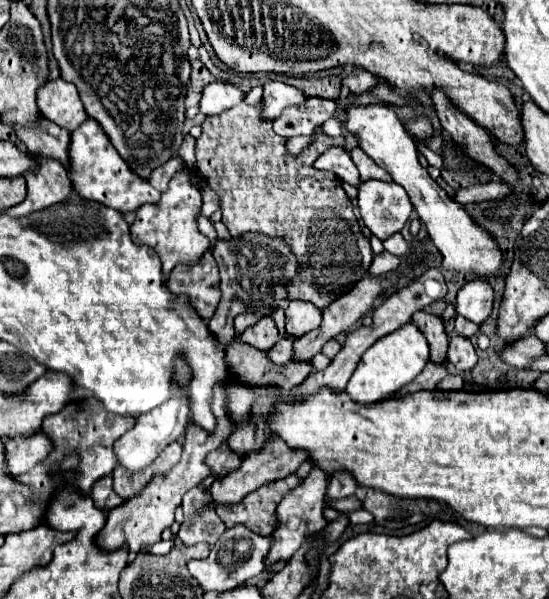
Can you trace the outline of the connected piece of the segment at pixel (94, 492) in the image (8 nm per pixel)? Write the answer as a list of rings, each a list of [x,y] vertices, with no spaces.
[[[105,476],[105,478],[97,480],[97,482],[93,484],[89,496],[91,496],[93,504],[95,504],[99,510],[103,510],[103,512],[107,512],[107,510],[111,510],[111,508],[115,508],[115,506],[119,506],[119,504],[123,502],[123,500],[113,492],[113,480],[111,480],[111,476]]]

